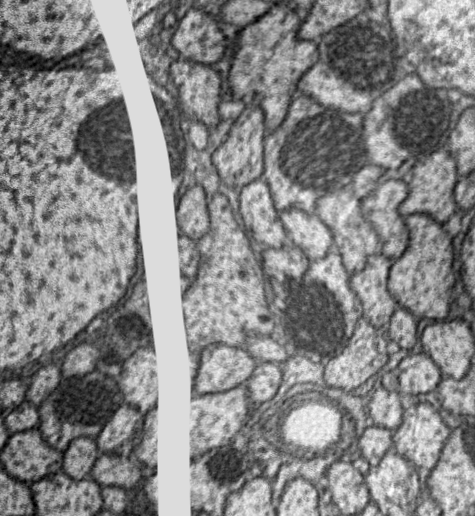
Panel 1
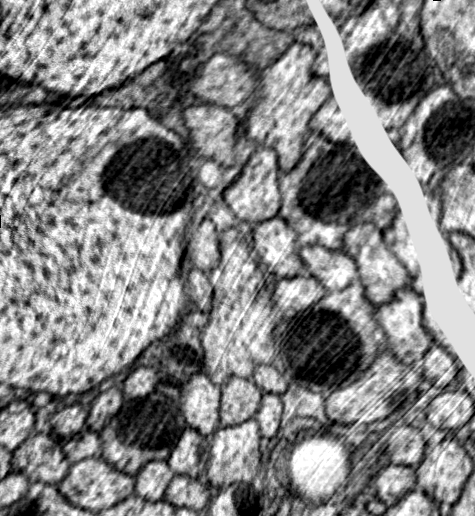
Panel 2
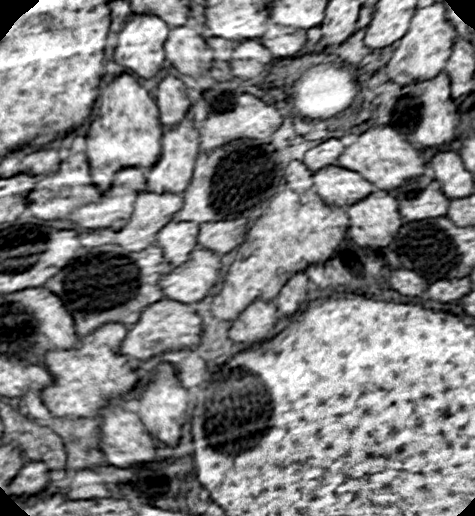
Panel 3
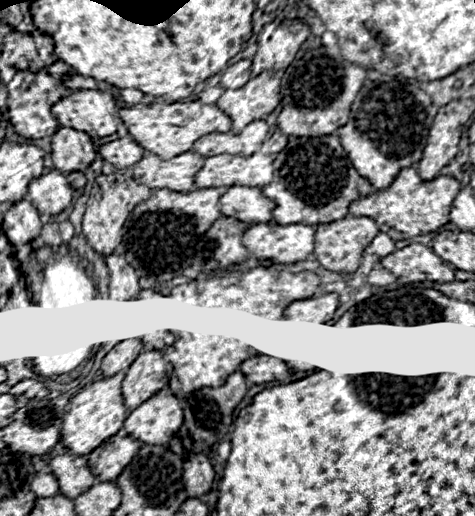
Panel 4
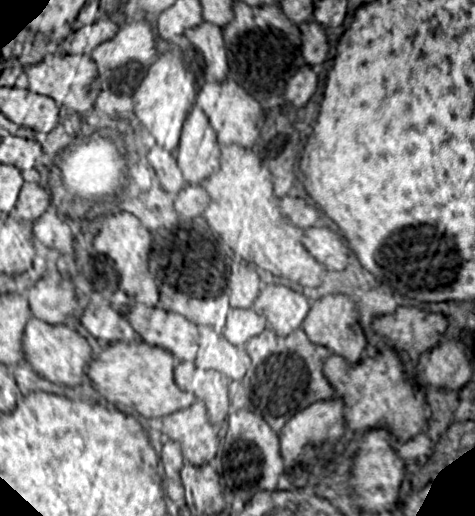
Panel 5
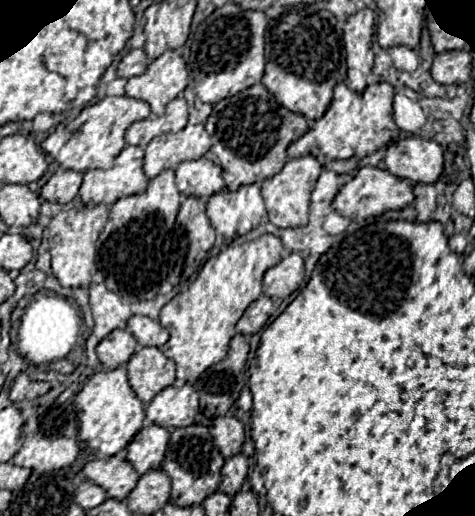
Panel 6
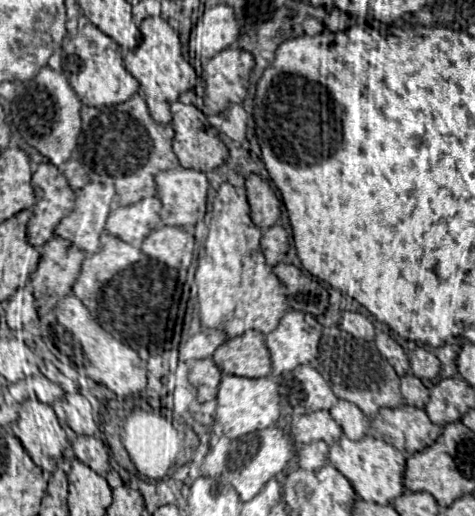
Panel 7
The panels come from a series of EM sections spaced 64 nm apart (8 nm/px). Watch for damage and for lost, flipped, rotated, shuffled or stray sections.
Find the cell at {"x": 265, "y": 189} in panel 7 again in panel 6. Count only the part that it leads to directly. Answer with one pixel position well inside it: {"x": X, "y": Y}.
{"x": 285, "y": 278}

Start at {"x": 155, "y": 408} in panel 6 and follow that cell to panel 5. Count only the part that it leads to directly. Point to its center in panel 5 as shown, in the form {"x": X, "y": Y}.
{"x": 235, "y": 114}

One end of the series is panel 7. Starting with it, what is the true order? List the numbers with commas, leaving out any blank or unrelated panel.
7, 5, 3, 2, 1, 4, 6

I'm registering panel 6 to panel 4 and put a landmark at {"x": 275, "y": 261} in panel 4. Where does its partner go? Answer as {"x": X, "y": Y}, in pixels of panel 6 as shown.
{"x": 236, "y": 231}

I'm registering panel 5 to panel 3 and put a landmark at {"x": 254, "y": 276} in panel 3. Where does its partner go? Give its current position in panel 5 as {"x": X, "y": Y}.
{"x": 283, "y": 248}

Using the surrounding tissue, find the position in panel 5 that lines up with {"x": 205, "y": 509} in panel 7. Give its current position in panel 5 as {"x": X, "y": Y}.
{"x": 70, "y": 92}

